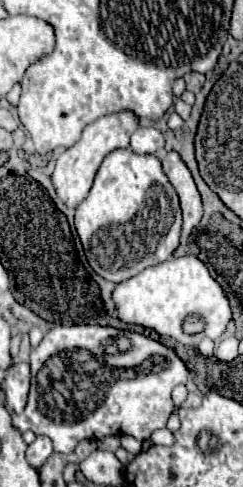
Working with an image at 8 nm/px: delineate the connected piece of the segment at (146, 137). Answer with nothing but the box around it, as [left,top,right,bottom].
[130,125,164,155]

